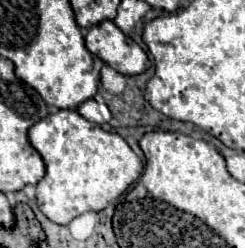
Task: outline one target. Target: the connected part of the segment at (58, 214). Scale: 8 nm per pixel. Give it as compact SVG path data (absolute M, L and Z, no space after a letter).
M58 110L36 122L28 132L30 144L42 156L46 174L36 186L36 202L42 214L56 224L70 224L84 212L100 212L124 194L140 176L142 162L116 132L102 130L76 110Z

